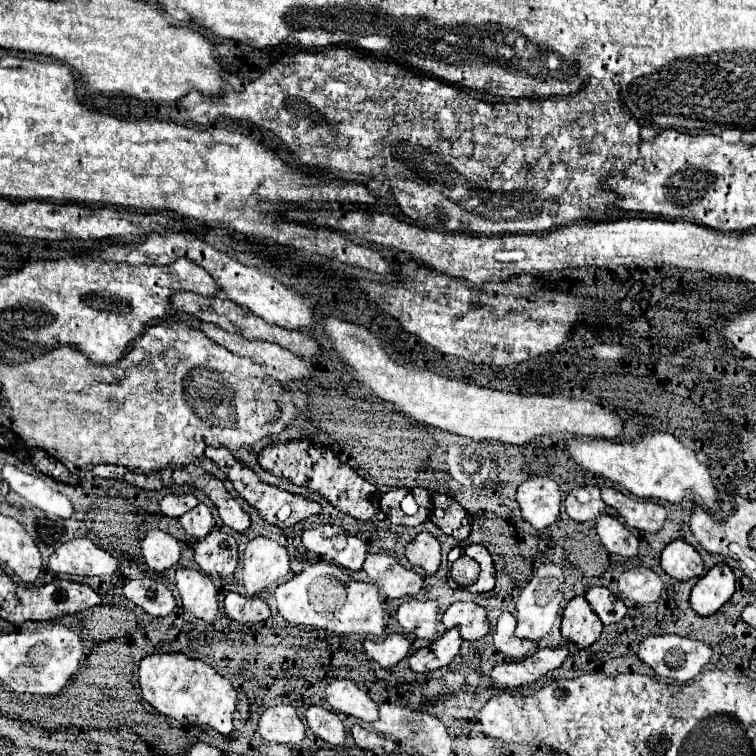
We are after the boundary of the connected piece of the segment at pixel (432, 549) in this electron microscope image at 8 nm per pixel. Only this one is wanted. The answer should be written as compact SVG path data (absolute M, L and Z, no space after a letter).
M421 531L407 547L405 547L405 557L411 565L425 569L429 575L433 575L439 569L441 563L441 547L439 541L427 533Z

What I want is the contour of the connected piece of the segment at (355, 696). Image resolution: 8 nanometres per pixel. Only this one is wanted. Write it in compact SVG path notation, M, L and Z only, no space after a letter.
M337 679L325 689L325 699L333 711L357 717L361 721L377 721L377 703L371 701L353 681Z

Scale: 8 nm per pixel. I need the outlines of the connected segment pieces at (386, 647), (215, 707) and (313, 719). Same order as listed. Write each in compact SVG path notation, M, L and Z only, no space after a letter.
M389 633L381 641L379 639L365 639L363 641L365 653L385 669L395 667L409 653L409 647L411 647L409 639L399 633Z
M183 653L147 655L139 663L139 687L143 699L159 713L191 725L207 725L221 735L233 731L233 711L237 705L237 691L231 681L215 673L213 667L189 659Z
M309 707L305 711L305 719L309 723L309 729L321 737L325 743L341 747L347 739L345 735L345 725L343 721L329 709L325 707Z

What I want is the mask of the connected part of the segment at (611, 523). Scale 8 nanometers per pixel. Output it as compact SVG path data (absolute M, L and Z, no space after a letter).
M601 515L597 519L595 531L609 553L619 555L619 557L635 557L637 555L639 539L625 525L621 525L617 517Z

